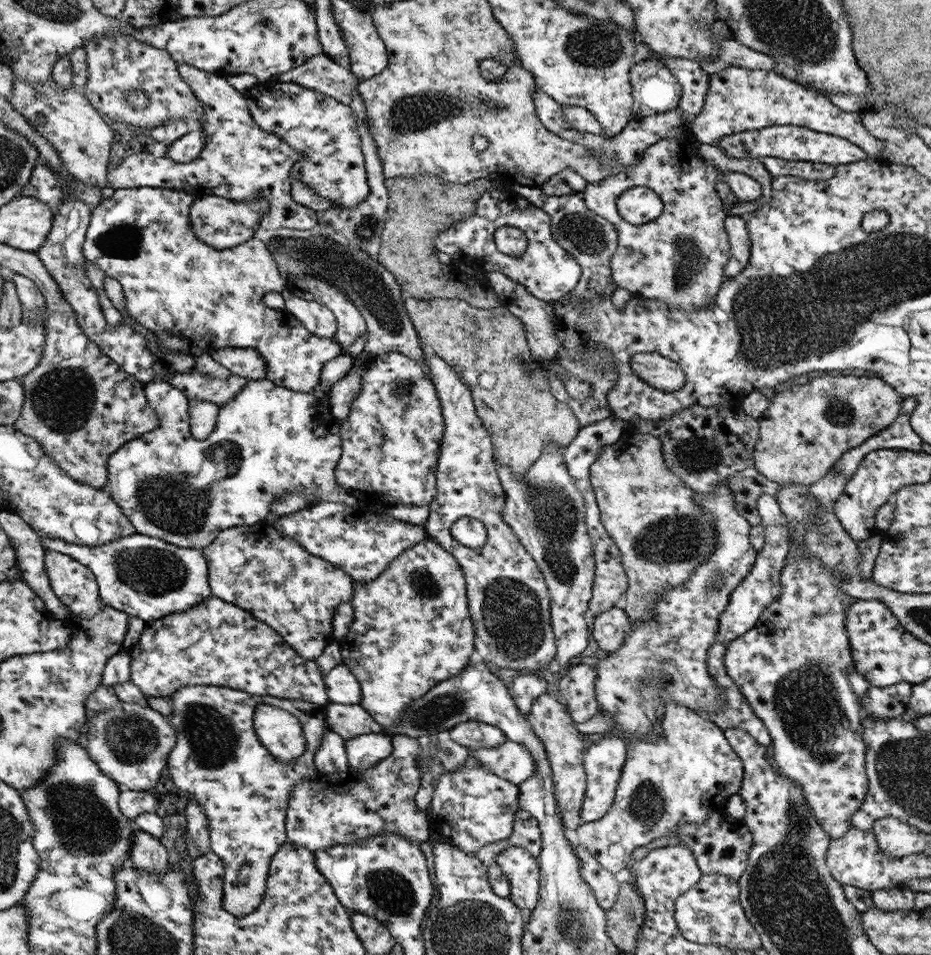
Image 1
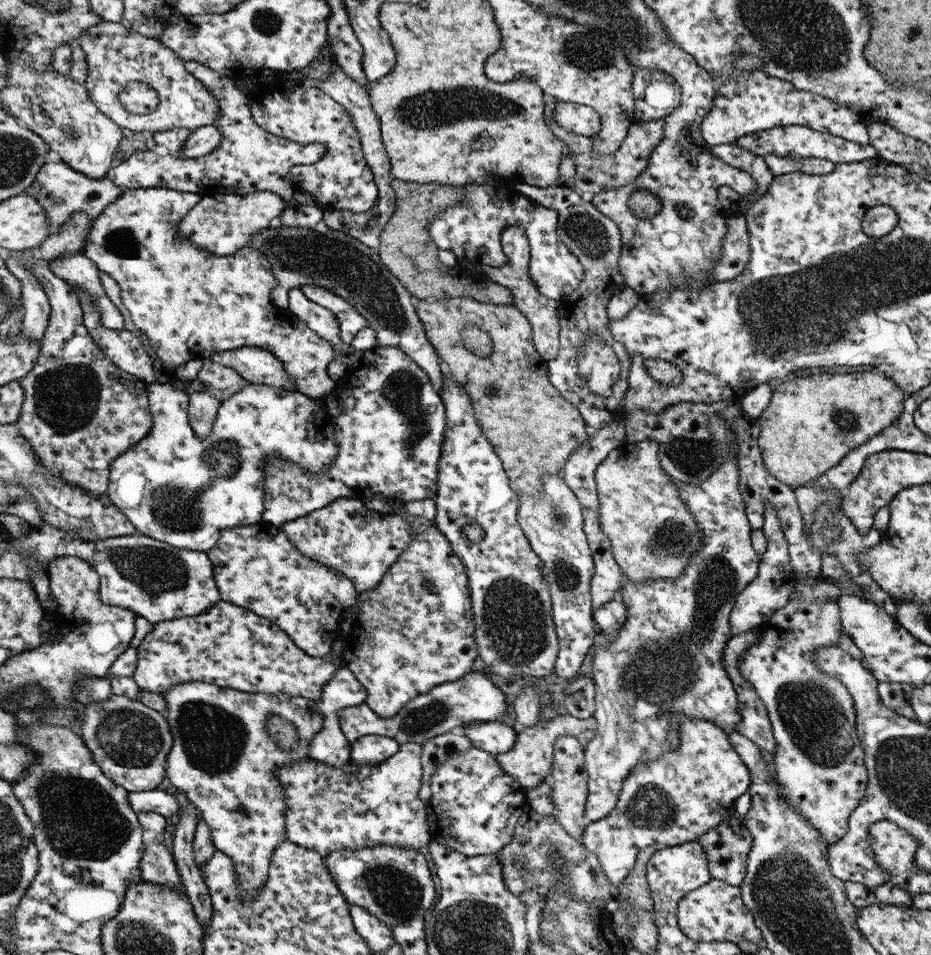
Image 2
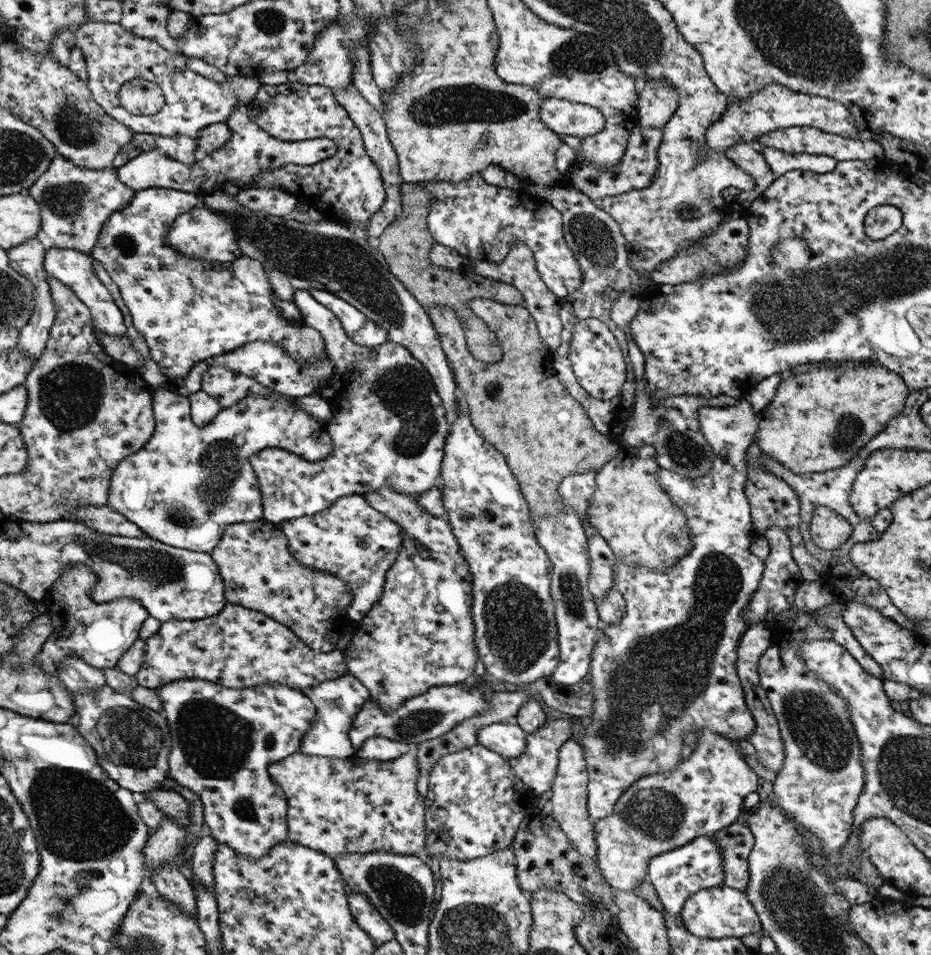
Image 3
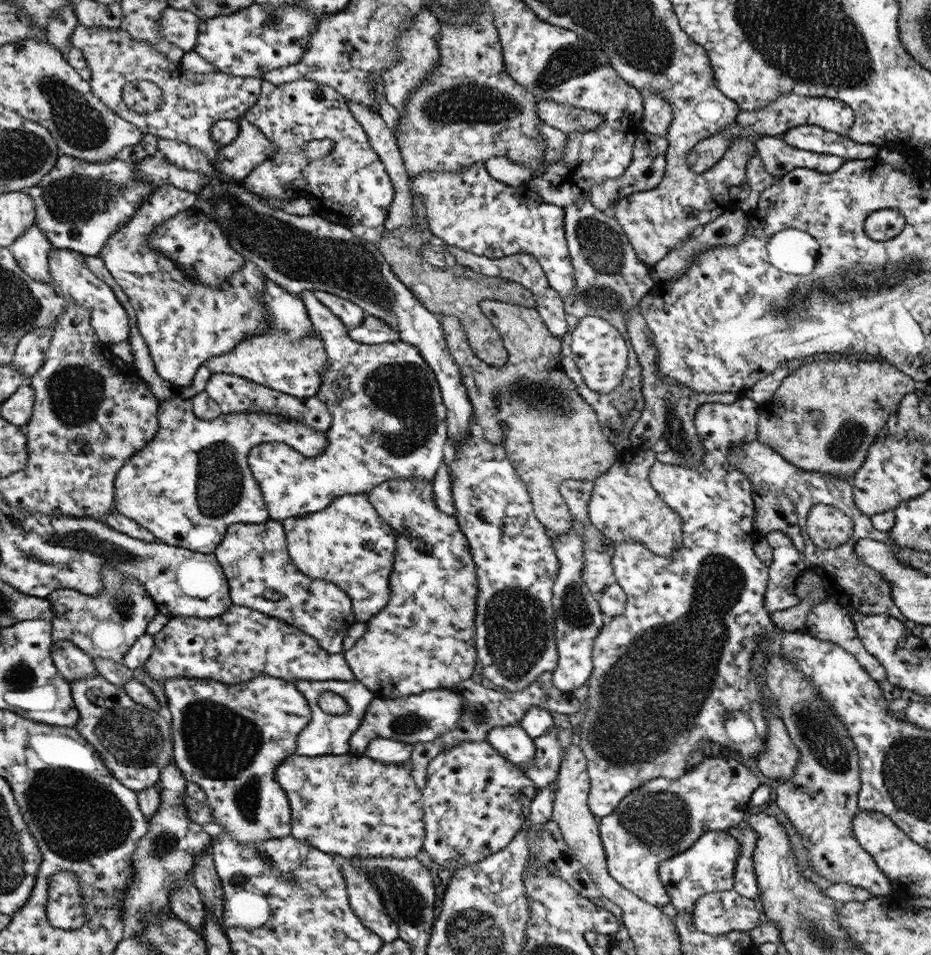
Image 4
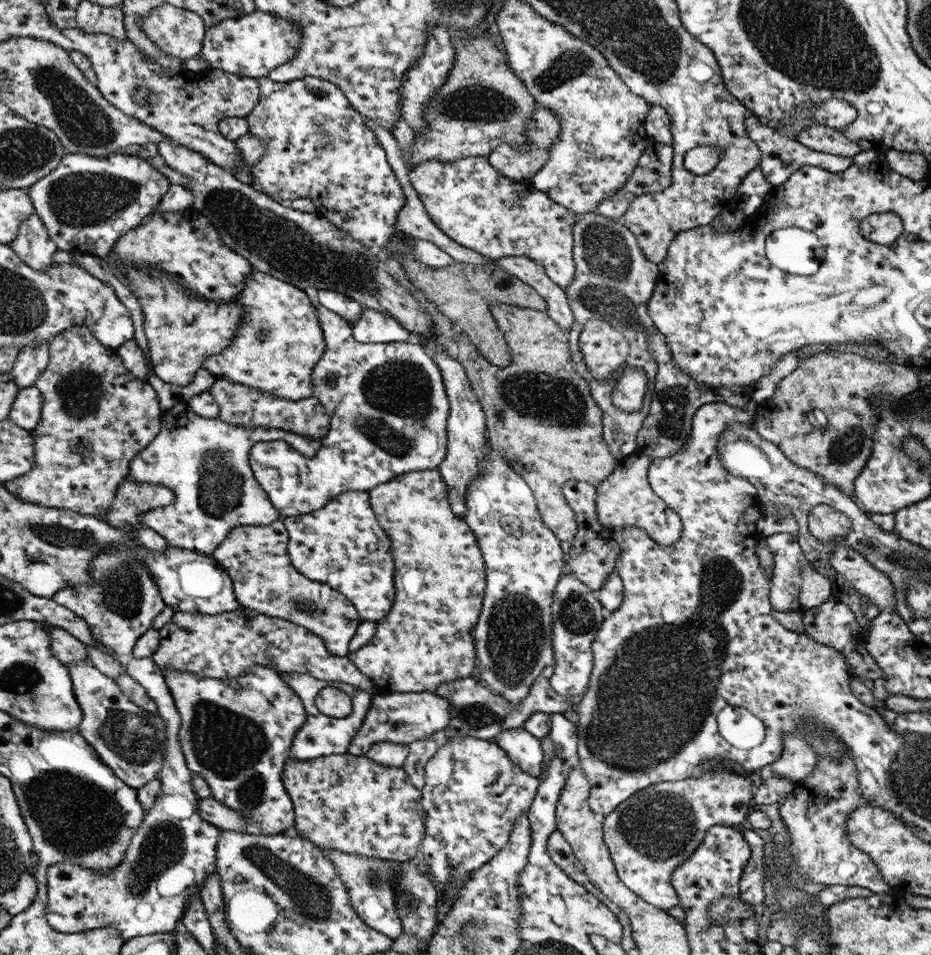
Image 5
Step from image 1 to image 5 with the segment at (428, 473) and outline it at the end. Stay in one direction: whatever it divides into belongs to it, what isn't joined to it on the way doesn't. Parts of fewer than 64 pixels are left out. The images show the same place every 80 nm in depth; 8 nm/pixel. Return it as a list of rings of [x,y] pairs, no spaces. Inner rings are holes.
[[[306,289],[316,303],[321,328],[326,340],[326,351],[313,370],[313,396],[332,415],[332,426],[321,440],[321,448],[312,458],[300,454],[284,441],[257,443],[252,448],[250,464],[256,479],[277,506],[281,519],[306,515],[325,507],[339,495],[349,491],[370,491],[380,484],[388,483],[399,476],[418,470],[440,467],[448,454],[447,431],[450,411],[444,373],[422,344],[366,343],[353,336],[352,323],[338,313],[318,304],[318,290]]]

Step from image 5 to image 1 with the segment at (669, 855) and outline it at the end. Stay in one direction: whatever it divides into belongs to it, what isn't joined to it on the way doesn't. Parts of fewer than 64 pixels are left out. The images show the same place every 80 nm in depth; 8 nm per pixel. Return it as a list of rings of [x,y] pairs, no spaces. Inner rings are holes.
[[[670,703],[669,706],[666,706],[664,720],[662,720],[661,739],[656,740],[656,742],[646,742],[636,739],[629,740],[628,762],[626,762],[625,770],[622,773],[614,804],[604,818],[595,820],[594,822],[587,822],[576,829],[579,844],[586,848],[590,854],[593,854],[596,857],[596,860],[606,870],[609,870],[612,874],[616,874],[630,866],[633,856],[632,852],[634,852],[636,848],[646,846],[646,844],[650,844],[654,839],[659,839],[662,844],[677,844],[678,834],[682,832],[682,828],[684,828],[686,823],[702,824],[705,823],[706,819],[709,819],[710,814],[713,814],[713,812],[724,812],[725,802],[732,795],[736,795],[740,790],[744,774],[744,766],[742,765],[740,757],[736,754],[736,751],[730,746],[723,731],[724,730],[719,725],[714,724],[713,721],[710,721],[705,716],[701,716],[693,710],[686,708],[686,705]]]

